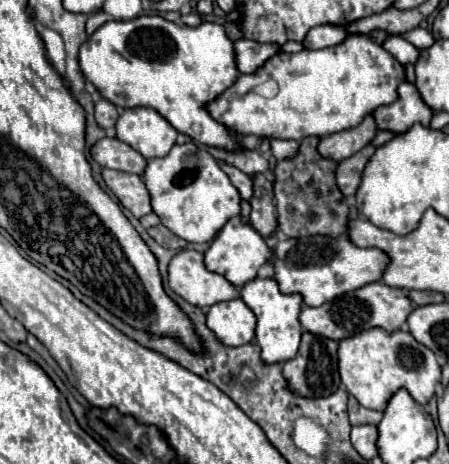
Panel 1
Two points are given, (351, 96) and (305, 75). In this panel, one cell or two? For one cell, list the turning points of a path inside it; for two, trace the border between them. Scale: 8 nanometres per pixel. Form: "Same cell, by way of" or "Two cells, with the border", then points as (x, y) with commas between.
Same cell, by way of (327, 86)

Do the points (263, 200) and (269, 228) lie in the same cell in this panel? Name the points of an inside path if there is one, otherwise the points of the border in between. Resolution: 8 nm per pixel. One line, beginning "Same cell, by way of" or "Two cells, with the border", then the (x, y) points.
Same cell, by way of (268, 214)

